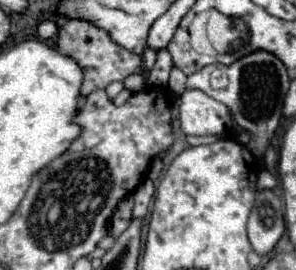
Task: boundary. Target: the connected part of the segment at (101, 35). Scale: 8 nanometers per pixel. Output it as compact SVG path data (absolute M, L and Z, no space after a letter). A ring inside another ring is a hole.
M69 20L59 30L55 50L63 56L73 56L75 62L83 68L83 84L79 90L81 98L87 98L95 90L105 90L107 84L115 80L125 80L129 74L143 70L143 60L139 54L133 54L123 46L117 46L115 42L111 42L105 30L97 30L95 26L89 26L89 22L81 22L81 20Z

